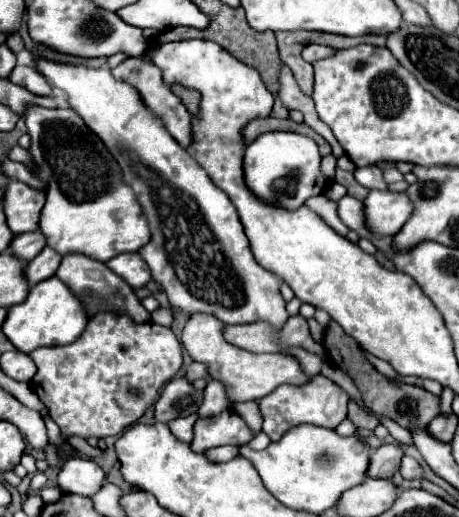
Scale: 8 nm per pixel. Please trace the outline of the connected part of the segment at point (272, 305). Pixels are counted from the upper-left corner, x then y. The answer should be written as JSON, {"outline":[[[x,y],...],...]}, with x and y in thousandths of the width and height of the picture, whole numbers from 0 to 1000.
{"outline":[[[83,116],[78,135],[122,170],[148,182],[148,201],[170,217],[183,236],[218,263],[231,286],[244,294],[266,325],[270,348],[292,364],[301,391],[314,398],[314,414],[327,429],[331,464],[305,484],[305,495],[322,507],[331,538],[353,549],[366,569],[375,596],[397,596],[410,607],[444,603],[479,615],[488,627],[549,627],[580,619],[610,634],[627,619],[623,584],[610,569],[610,538],[575,522],[549,495],[545,468],[532,453],[532,437],[505,398],[505,387],[488,368],[479,368],[449,337],[449,329],[423,309],[423,302],[388,282],[388,275],[366,259],[366,251],[344,236],[344,228],[305,197],[292,166],[244,151],[235,132],[187,132],[122,124],[105,116]]]}

